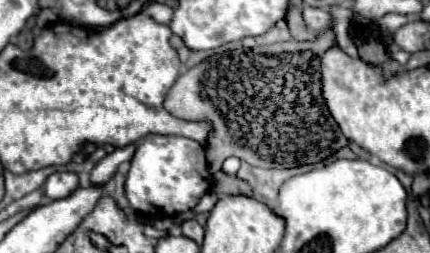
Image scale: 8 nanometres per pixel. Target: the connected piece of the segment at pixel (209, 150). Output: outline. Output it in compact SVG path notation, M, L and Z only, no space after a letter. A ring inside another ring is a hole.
M330 29L318 35L316 41L282 41L274 45L212 55L176 79L166 95L164 107L178 119L206 121L212 125L206 143L206 159L212 173L218 173L222 161L230 155L250 163L252 167L264 169L320 163L348 145L348 139L344 141L338 123L332 115L328 115L328 107L322 97L320 59L334 43L336 35Z

